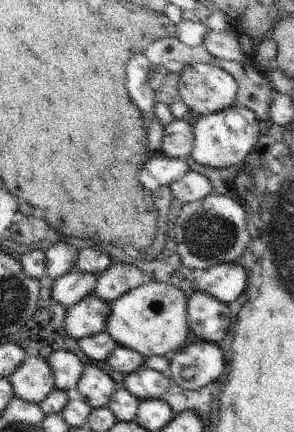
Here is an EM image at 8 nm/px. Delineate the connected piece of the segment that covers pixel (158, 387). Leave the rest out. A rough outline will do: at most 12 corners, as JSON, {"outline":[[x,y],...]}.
{"outline":[[140,366],[123,379],[140,401],[161,398],[172,384]]}

